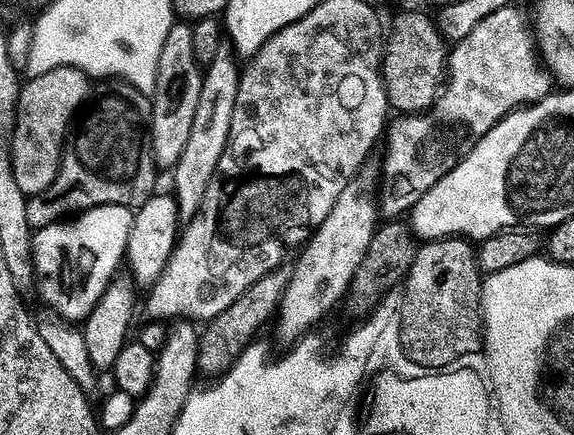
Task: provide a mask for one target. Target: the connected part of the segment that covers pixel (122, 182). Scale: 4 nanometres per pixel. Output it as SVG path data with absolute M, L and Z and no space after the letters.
M105 79L100 82L101 86L96 86L95 92L92 94L91 100L88 102L87 108L84 110L83 116L80 118L79 124L76 126L75 132L68 138L65 152L61 158L61 171L58 173L55 183L49 188L48 193L39 197L28 198L27 205L27 221L33 231L38 229L45 229L49 225L55 225L64 222L66 219L72 218L74 215L82 213L90 213L93 209L99 207L107 207L108 205L118 205L119 207L127 207L134 211L145 205L153 196L157 185L157 176L159 170L157 164L153 161L153 144L151 143L151 111L153 110L152 100L146 94L140 93L134 85L128 85L126 81L119 81L116 79Z

